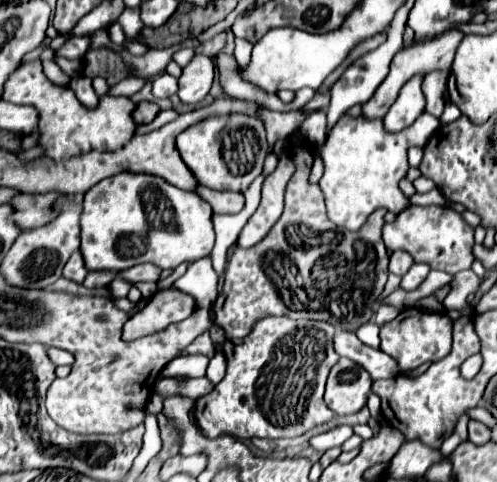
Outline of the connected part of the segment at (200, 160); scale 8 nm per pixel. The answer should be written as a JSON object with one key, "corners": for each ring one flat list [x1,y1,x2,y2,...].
{"corners":[[243,113,211,115,187,127,177,137,177,149,185,165,195,173,201,185,239,193,243,193,251,185,251,181,261,173,263,159,269,155,269,143,265,137,263,123]]}

